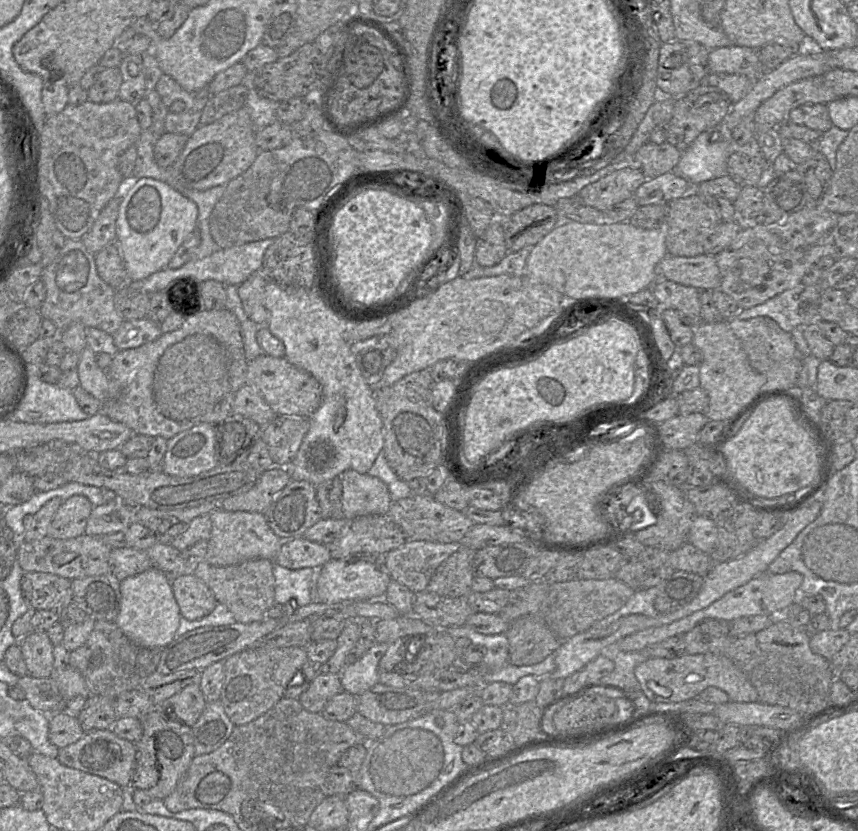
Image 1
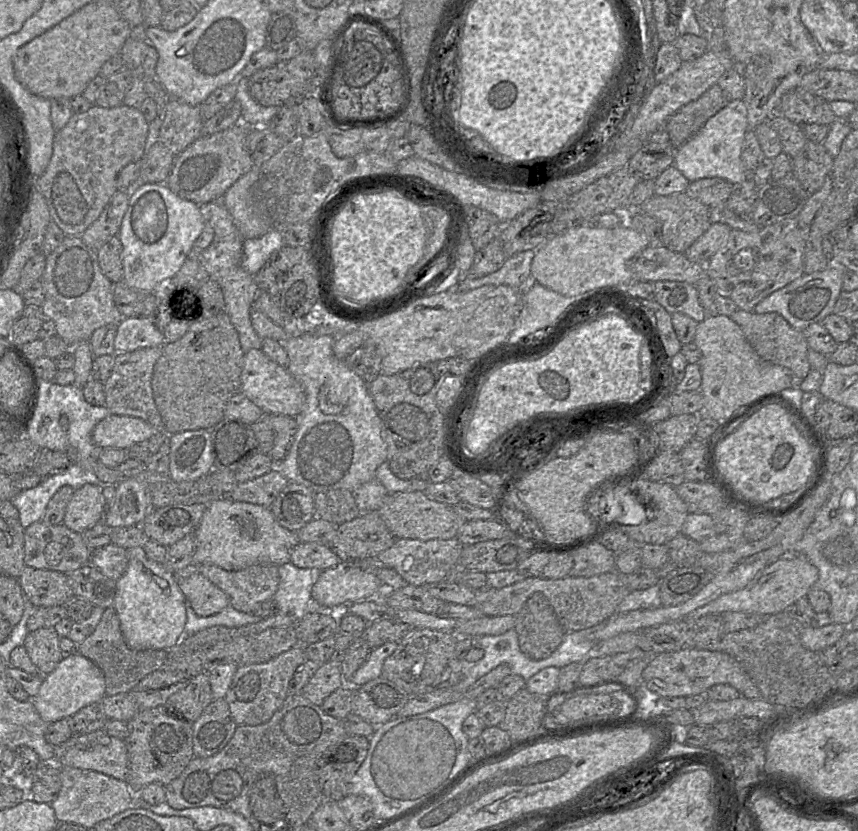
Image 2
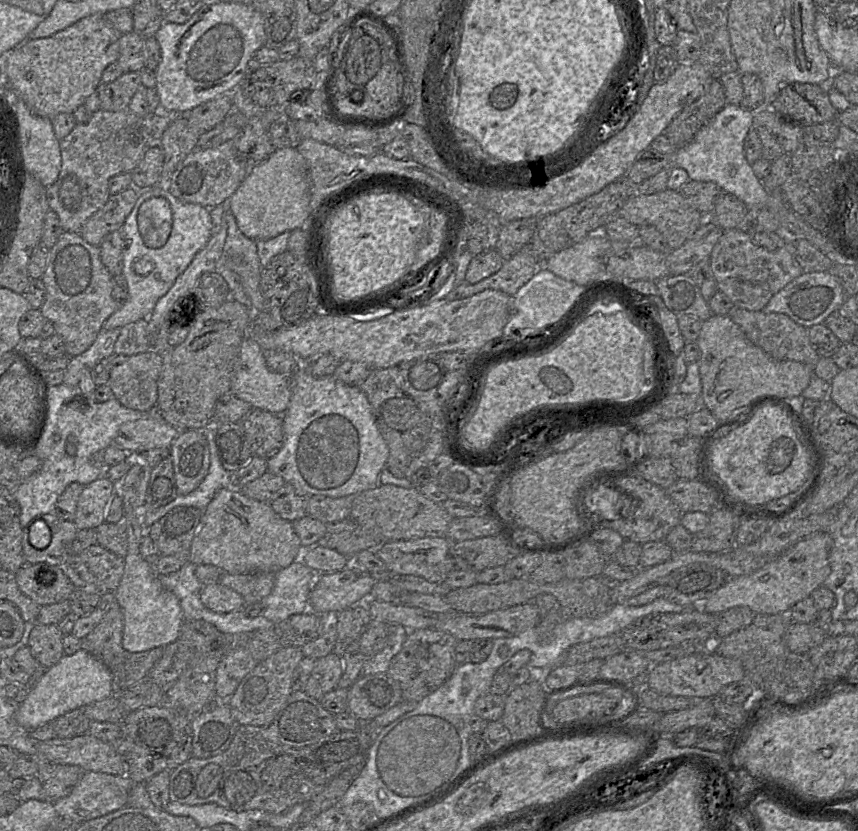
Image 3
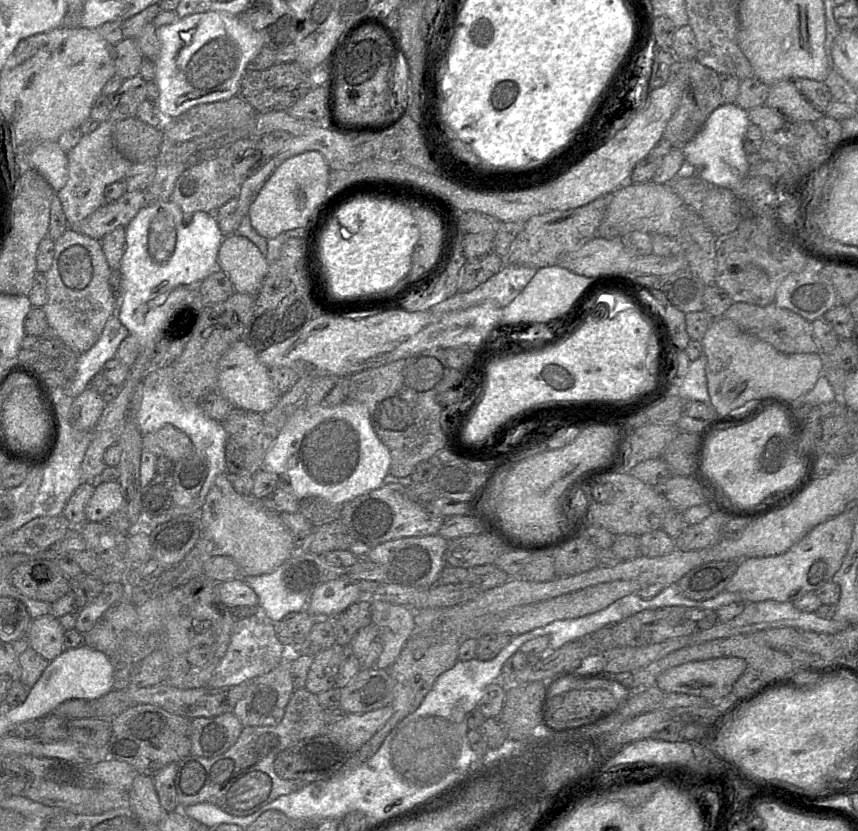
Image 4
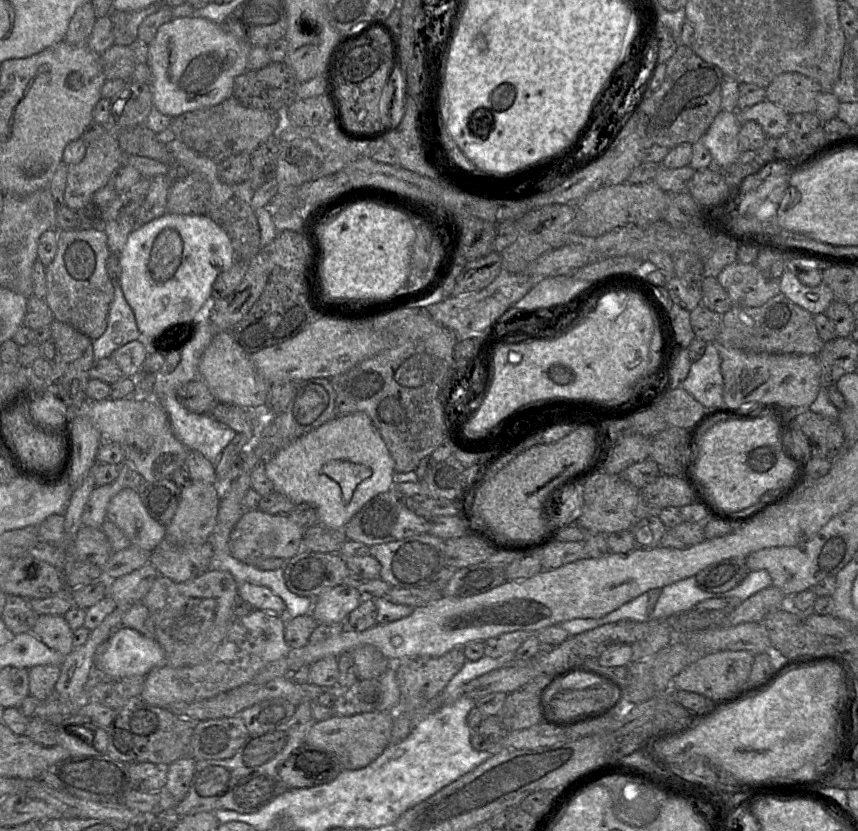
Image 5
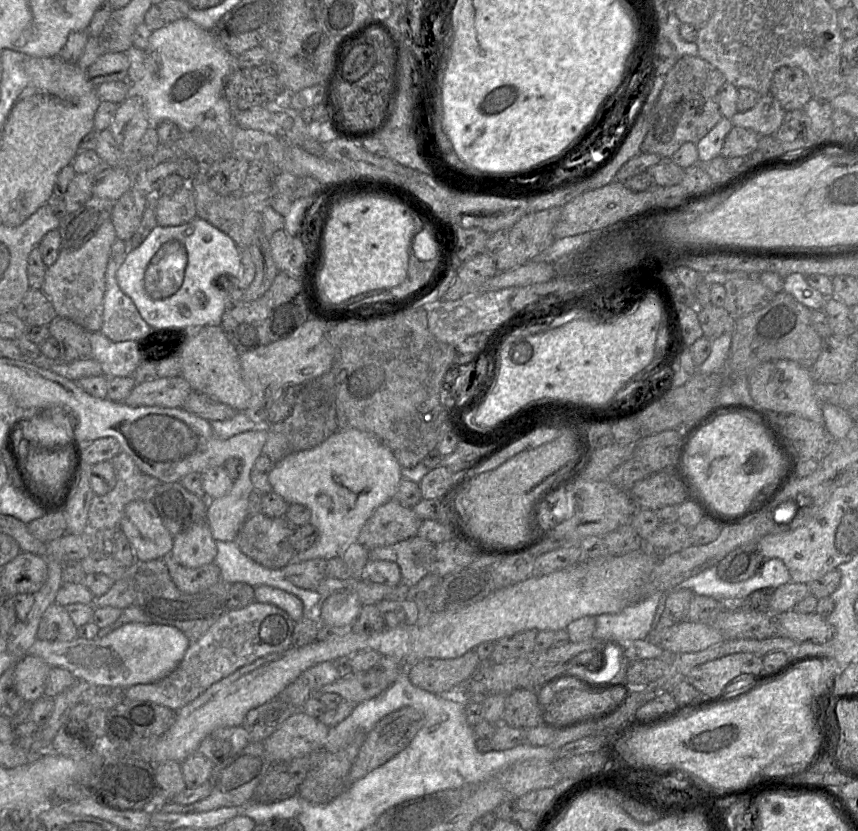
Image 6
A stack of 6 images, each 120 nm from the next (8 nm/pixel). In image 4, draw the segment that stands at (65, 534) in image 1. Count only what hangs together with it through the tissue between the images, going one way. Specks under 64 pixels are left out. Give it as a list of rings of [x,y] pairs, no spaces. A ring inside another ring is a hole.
[[[96,482],[93,495],[85,507],[86,520],[89,522],[104,522],[111,514],[125,511],[127,500],[118,482]]]

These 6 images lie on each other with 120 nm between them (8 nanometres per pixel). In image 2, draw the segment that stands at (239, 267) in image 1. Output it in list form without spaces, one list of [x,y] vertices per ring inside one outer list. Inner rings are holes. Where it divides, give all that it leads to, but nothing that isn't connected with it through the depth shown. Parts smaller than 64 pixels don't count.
[[[275,228],[259,238],[244,240],[241,267],[250,275],[255,276],[272,253],[284,245],[281,229]]]

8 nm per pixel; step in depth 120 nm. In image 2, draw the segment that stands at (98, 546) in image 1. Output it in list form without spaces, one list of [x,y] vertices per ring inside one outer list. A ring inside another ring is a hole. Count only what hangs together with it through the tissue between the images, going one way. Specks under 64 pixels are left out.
[[[41,520],[24,529],[24,562],[26,567],[69,573],[89,565],[92,551],[87,547],[80,533],[70,530],[64,524],[47,525]]]

